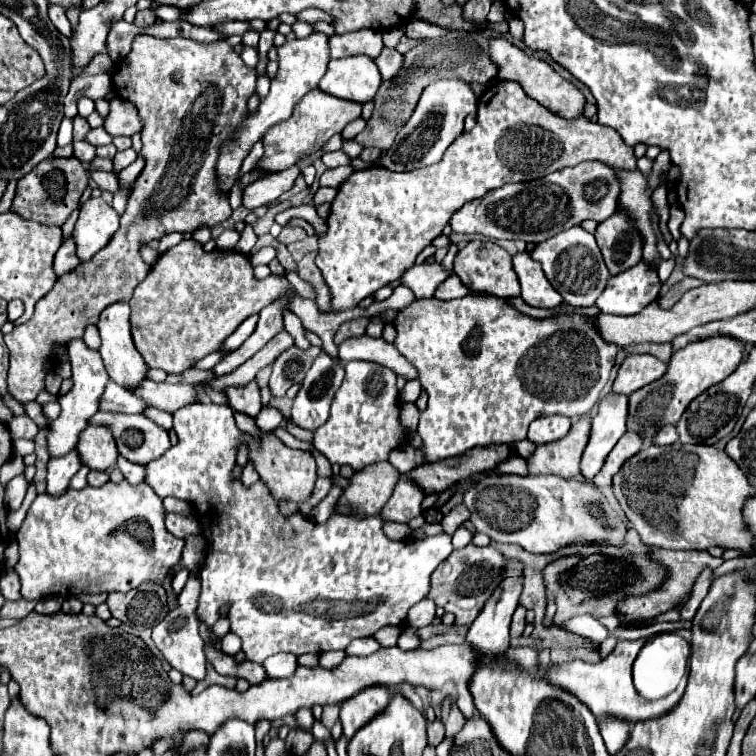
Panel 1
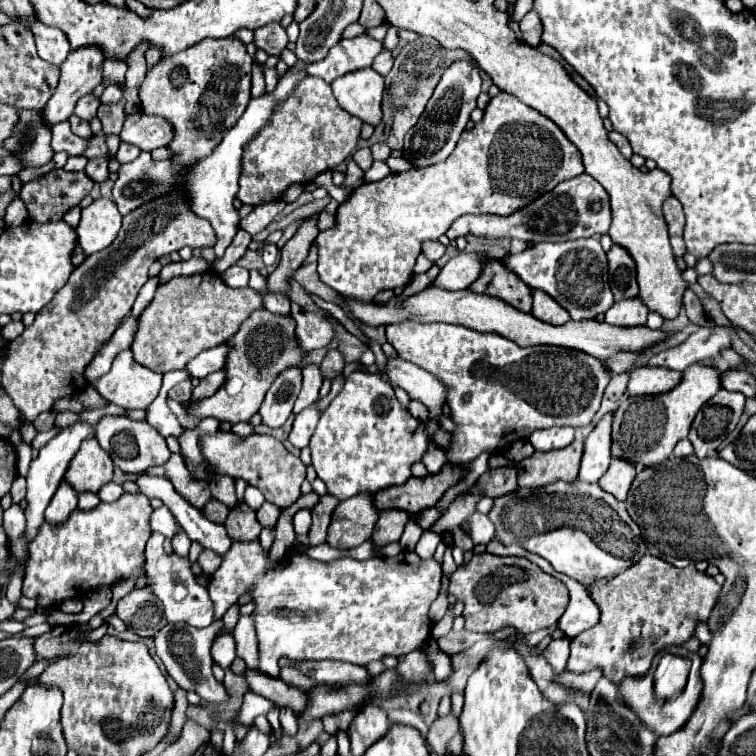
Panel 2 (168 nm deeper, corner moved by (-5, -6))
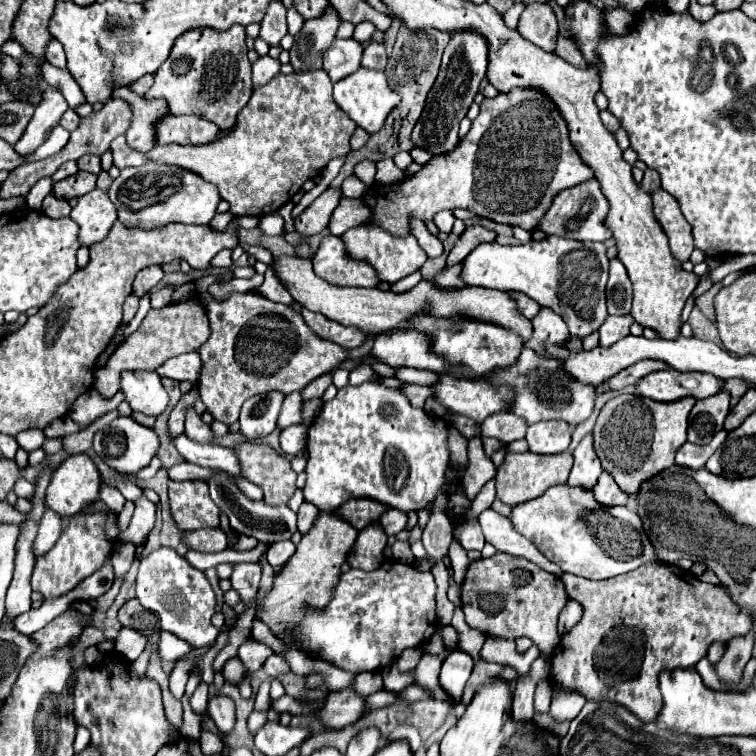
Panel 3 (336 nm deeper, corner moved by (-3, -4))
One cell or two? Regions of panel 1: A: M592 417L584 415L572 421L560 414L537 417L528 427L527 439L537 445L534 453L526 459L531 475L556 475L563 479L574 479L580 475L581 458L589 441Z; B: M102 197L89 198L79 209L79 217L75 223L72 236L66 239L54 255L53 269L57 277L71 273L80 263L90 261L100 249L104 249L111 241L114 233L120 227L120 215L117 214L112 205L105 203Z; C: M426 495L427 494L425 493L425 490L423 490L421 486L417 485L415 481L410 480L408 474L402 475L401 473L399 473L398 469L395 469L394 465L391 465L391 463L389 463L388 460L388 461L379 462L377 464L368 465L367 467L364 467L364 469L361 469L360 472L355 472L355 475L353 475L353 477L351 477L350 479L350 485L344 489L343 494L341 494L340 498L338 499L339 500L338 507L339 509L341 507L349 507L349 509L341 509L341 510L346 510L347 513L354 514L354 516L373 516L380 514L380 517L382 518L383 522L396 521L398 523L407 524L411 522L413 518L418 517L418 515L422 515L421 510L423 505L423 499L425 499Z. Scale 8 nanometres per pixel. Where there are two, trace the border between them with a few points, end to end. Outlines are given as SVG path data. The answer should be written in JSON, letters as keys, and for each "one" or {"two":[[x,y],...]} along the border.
{"A":{"two":[[573,421],[562,437],[537,446]]},"B":{"two":[[72,236],[75,254],[82,262]]},"C":{"two":[[401,474],[392,493],[380,509],[380,513]]}}

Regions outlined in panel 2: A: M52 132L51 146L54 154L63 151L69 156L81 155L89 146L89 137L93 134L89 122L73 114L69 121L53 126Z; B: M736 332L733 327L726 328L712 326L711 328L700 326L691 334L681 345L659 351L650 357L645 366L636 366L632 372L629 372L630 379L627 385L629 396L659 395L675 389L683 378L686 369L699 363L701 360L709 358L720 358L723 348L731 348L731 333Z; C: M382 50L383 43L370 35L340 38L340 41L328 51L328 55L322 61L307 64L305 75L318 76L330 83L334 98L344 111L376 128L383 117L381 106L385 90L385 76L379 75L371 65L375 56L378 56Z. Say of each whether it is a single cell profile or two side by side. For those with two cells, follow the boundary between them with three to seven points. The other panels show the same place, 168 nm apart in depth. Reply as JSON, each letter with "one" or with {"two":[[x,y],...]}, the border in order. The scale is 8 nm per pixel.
{"A":{"two":[[69,121],[70,129],[73,132],[88,139]]},"B":{"two":[[645,366],[662,366],[682,372]]},"C":{"two":[[370,67],[365,66],[341,74],[330,83]]}}

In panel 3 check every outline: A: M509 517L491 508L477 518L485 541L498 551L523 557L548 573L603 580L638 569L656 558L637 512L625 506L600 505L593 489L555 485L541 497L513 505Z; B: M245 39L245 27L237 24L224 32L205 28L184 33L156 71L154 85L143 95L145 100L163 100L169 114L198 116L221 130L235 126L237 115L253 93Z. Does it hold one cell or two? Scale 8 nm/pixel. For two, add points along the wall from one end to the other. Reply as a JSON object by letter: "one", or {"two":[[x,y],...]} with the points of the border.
{"A":{"two":[[509,517],[511,526],[564,572]]},"B":"one"}

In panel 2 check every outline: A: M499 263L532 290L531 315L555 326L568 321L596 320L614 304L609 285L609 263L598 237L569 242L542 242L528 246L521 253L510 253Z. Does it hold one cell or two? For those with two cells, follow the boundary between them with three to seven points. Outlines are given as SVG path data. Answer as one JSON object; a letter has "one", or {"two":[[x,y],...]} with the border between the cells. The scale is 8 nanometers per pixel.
{"A":{"two":[[532,290],[539,289],[553,298],[567,312],[571,320]]}}

